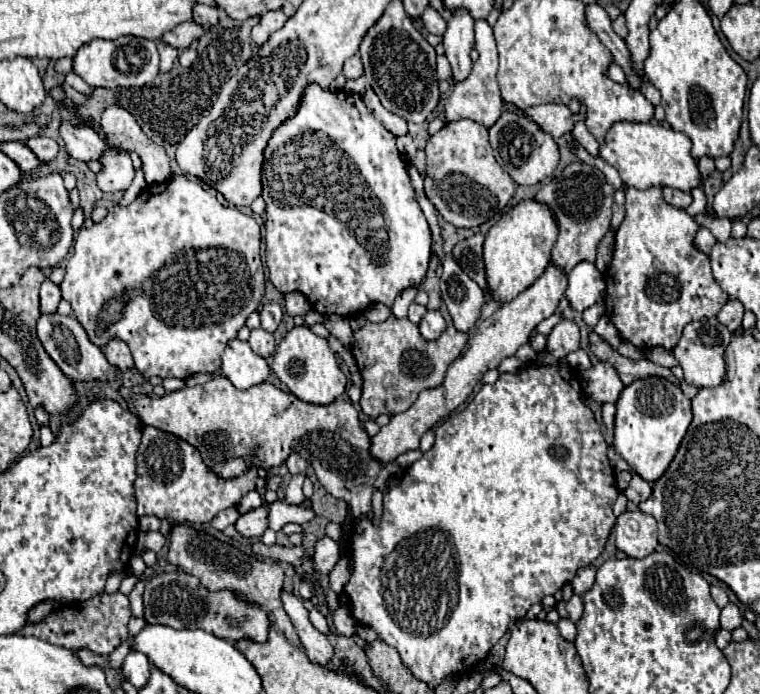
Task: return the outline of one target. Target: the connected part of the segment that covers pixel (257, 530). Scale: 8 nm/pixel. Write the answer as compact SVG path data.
M258 507L250 513L244 513L240 515L240 519L236 521L236 531L242 535L242 537L260 537L268 527L268 517L266 517L266 509L264 507Z

